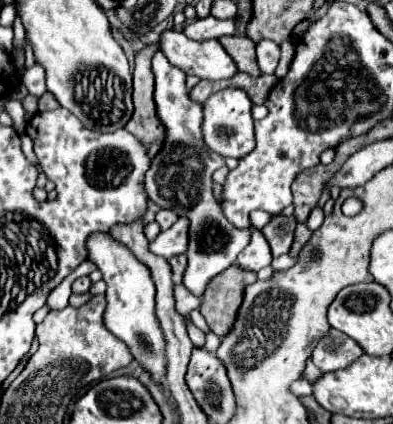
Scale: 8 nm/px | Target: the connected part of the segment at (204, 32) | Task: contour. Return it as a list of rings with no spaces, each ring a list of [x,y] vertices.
[[[205,17],[205,19],[195,19],[191,21],[183,33],[195,41],[203,39],[219,39],[223,35],[235,35],[235,21],[233,19],[215,19],[215,17]]]

